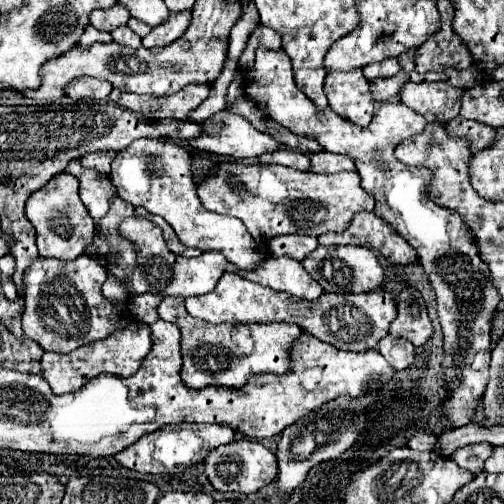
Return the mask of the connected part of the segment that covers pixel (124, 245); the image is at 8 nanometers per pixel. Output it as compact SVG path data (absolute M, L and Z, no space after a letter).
M118 196L110 198L110 210L108 214L96 222L94 240L92 246L88 246L88 252L84 252L90 258L96 258L100 266L108 268L116 278L128 278L136 264L136 252L134 244L118 234L118 224L134 214L134 206L130 202L124 202Z

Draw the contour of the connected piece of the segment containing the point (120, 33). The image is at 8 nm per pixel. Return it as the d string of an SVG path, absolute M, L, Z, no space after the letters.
M128 26L116 28L116 30L112 32L112 38L114 38L114 42L118 42L118 44L122 44L122 46L130 46L130 48L140 48L140 46L142 46L140 36L134 34Z

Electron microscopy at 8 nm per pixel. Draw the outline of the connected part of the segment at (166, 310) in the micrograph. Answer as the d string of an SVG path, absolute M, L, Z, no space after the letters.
M166 296L158 308L162 320L176 324L182 332L180 348L182 348L182 380L192 388L204 386L228 386L242 388L252 374L284 374L288 372L288 350L292 342L300 336L300 328L296 324L286 322L270 322L270 324L210 324L200 318L192 318L184 308L184 298Z

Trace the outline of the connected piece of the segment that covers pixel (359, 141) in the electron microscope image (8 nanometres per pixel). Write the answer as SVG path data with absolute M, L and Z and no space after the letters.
M264 46L256 48L254 70L244 76L244 94L254 98L264 116L274 118L290 132L318 140L326 152L350 156L356 162L362 188L376 198L374 214L394 226L394 230L400 232L404 240L418 252L418 260L424 266L428 280L438 296L438 318L444 332L442 369L454 397L454 402L446 402L442 414L450 418L454 426L468 424L478 400L484 394L484 386L488 384L488 362L492 350L488 328L500 302L500 294L492 286L488 266L480 260L476 244L470 238L462 218L456 212L436 206L426 198L432 172L428 168L406 166L394 156L394 148L416 132L422 132L426 120L402 102L384 102L368 128L360 128L336 116L332 108L316 110L316 106L308 102L308 96L304 96L296 86L288 54L284 54L284 50L272 52Z

